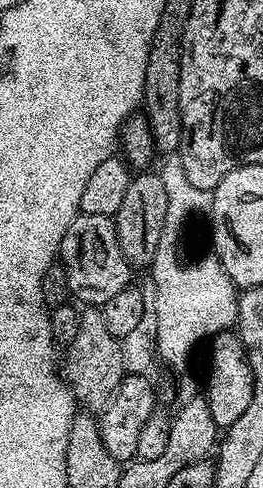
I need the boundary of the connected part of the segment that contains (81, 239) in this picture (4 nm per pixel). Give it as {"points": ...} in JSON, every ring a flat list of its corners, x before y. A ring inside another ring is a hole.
{"points":[[87,213,75,217,68,231,64,231,60,263,68,275,71,298,86,307,105,307,108,299,120,295,120,291,132,285,132,266,118,242,113,217]]}

